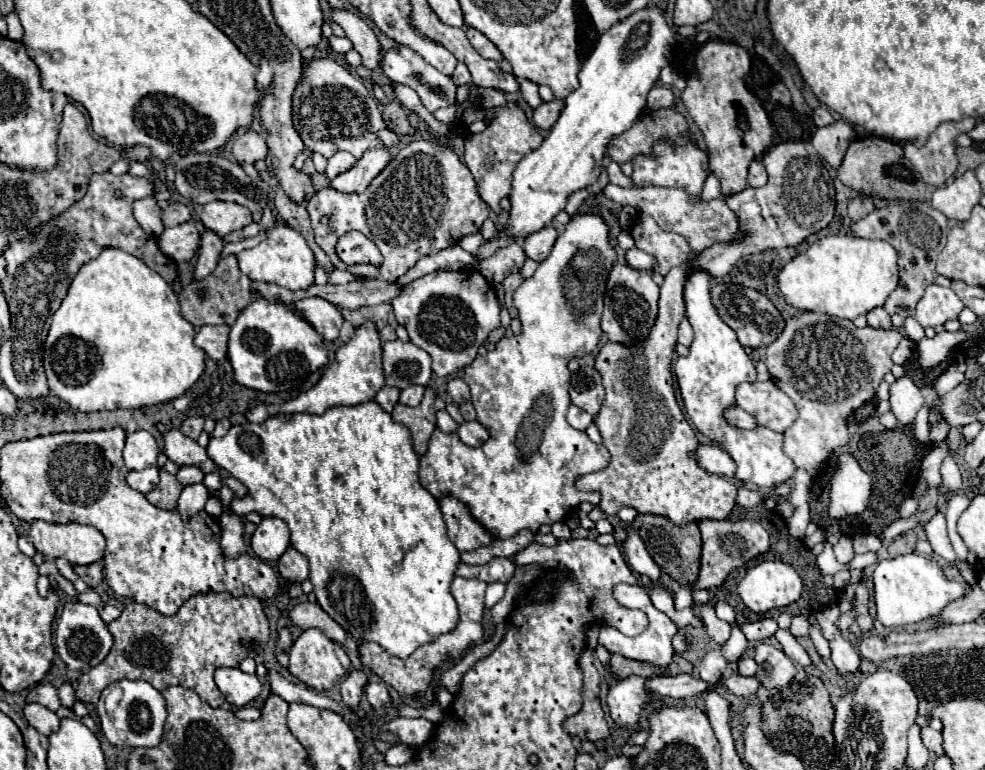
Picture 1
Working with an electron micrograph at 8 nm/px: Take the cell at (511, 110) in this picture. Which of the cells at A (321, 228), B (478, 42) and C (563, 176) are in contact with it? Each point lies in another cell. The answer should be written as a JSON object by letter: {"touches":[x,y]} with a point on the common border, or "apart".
{"A":{"touches":[475,185]},"B":"apart","C":{"touches":[517,164]}}

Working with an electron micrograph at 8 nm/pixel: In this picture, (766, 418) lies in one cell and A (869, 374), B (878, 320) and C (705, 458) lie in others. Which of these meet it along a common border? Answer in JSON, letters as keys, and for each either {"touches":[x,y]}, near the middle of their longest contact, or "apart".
{"A":{"touches":[790,398]},"B":"apart","C":"apart"}

